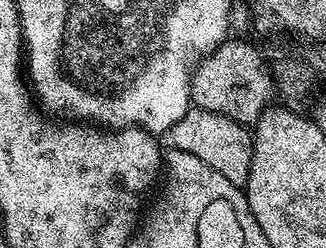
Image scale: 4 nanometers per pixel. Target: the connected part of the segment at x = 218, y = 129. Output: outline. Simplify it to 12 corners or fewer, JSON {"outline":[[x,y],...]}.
{"outline":[[187,110],[171,145],[219,177],[246,186],[253,163],[248,126]]}

